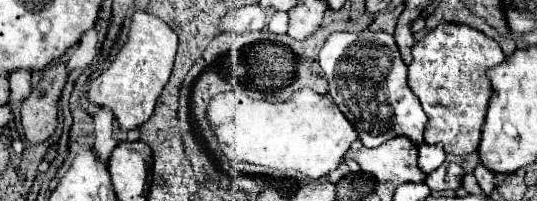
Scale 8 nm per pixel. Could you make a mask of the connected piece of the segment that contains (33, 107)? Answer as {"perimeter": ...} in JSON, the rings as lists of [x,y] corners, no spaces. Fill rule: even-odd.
{"perimeter":[[[54,64],[44,70],[42,80],[22,102],[22,126],[26,142],[38,144],[52,136],[58,124],[58,100],[64,84],[68,82],[68,66]]]}

